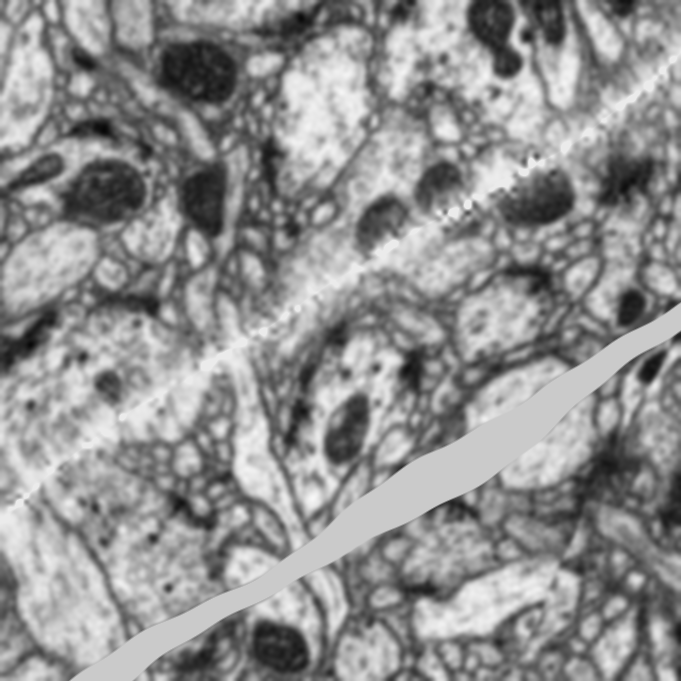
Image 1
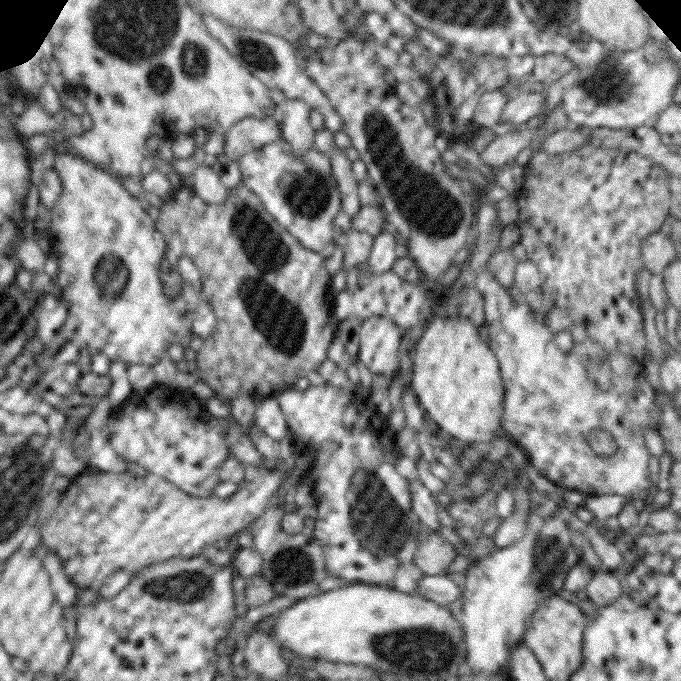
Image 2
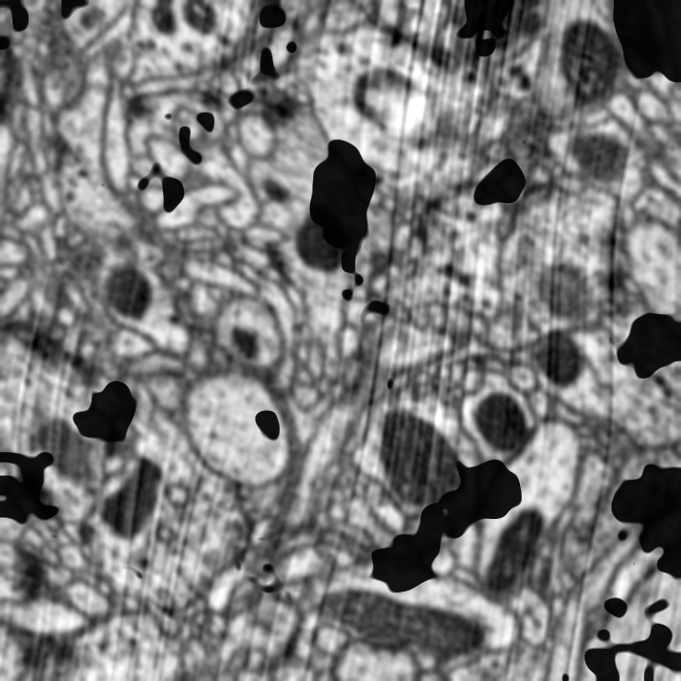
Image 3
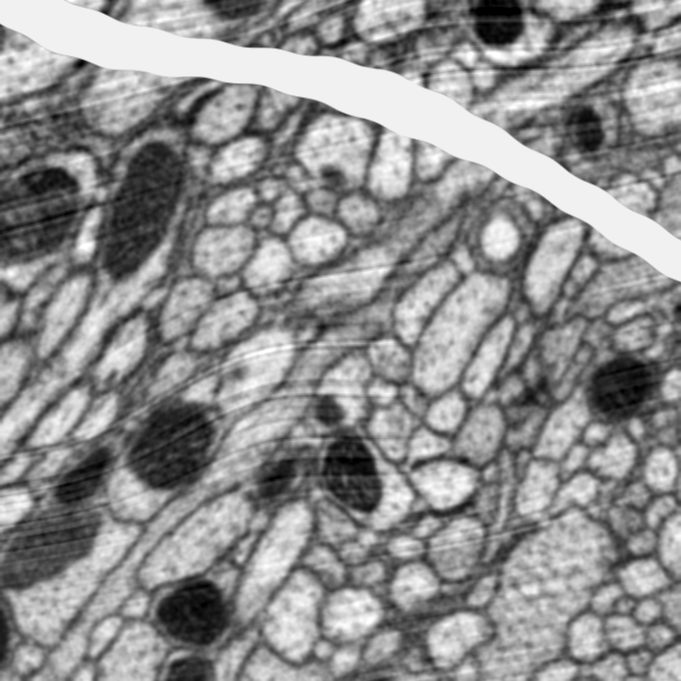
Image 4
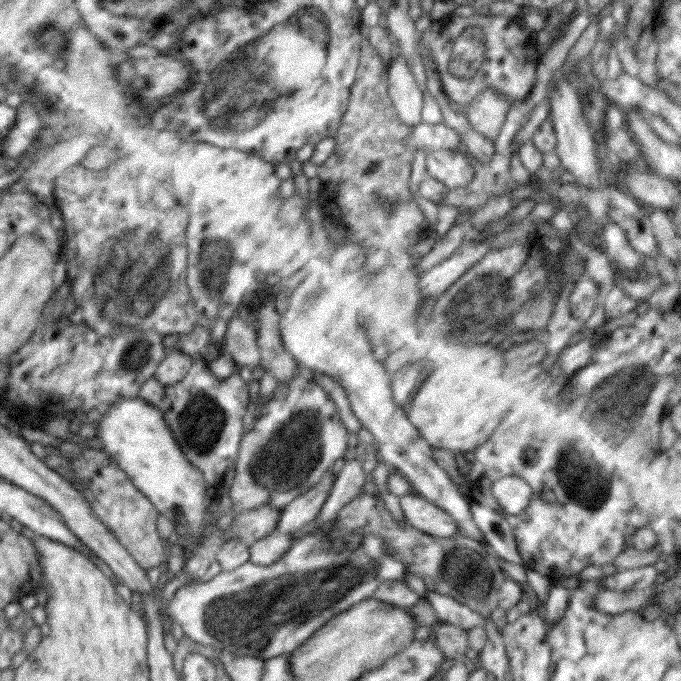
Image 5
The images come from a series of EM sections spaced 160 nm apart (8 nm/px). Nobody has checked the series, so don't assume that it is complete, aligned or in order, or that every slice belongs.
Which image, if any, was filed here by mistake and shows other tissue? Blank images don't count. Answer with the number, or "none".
4

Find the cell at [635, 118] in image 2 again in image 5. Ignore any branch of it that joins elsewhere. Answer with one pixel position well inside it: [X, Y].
[673, 164]

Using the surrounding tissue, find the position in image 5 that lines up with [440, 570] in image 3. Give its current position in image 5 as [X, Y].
[262, 551]

